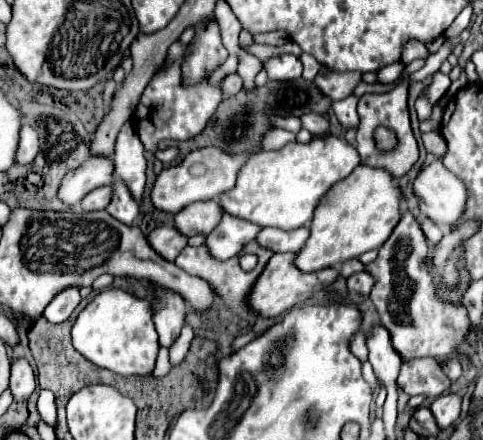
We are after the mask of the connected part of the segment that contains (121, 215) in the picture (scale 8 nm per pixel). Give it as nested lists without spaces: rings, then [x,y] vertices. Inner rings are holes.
[[[119,180],[113,182],[113,196],[111,196],[111,204],[107,206],[107,212],[123,224],[131,224],[139,214],[137,200],[131,198],[131,192]]]

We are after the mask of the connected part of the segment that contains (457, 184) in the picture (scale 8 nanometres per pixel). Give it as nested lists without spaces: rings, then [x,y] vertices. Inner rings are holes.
[[[441,160],[431,162],[417,174],[413,192],[419,198],[421,214],[443,228],[455,224],[463,214],[467,198],[465,184]]]

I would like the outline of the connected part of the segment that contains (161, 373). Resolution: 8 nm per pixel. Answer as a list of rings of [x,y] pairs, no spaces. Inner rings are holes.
[[[161,348],[159,350],[159,356],[157,356],[157,366],[153,370],[153,378],[165,378],[171,370],[171,364],[169,364],[169,350],[167,348]]]

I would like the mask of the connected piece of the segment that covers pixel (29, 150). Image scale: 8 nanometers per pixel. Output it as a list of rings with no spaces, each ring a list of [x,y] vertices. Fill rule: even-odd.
[[[21,126],[19,130],[19,150],[17,150],[17,164],[31,164],[33,158],[39,154],[43,140],[39,138],[37,130],[31,126]]]

